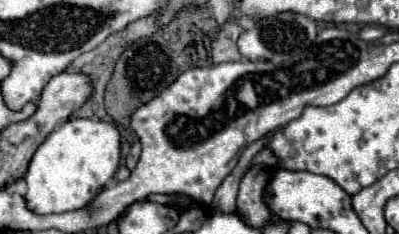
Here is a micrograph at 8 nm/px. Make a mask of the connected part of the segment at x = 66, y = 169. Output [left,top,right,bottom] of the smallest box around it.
[23,118,121,214]

